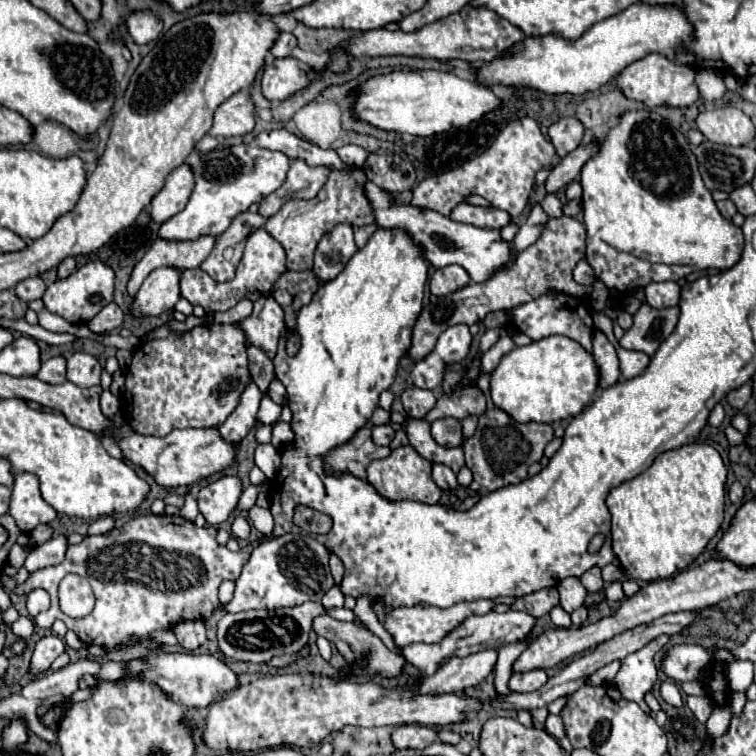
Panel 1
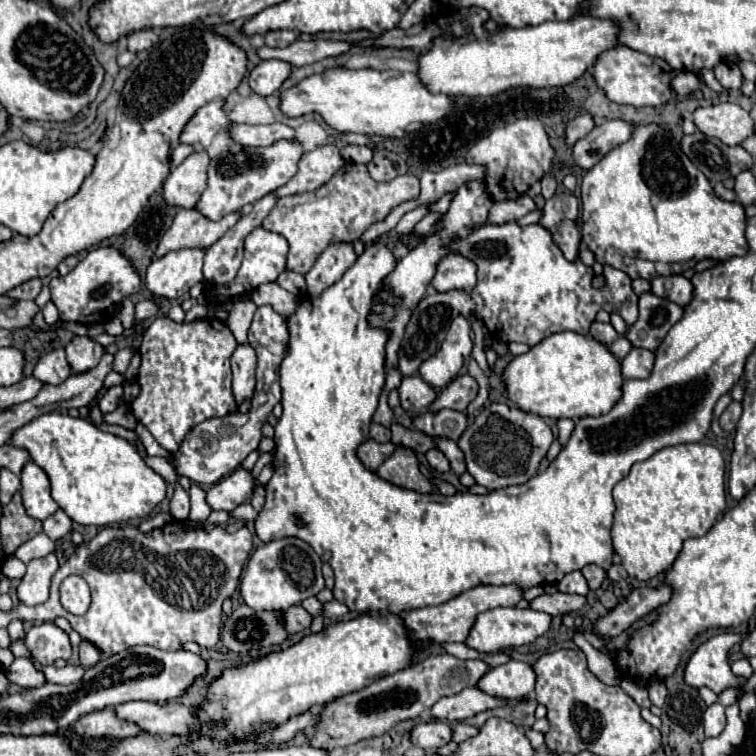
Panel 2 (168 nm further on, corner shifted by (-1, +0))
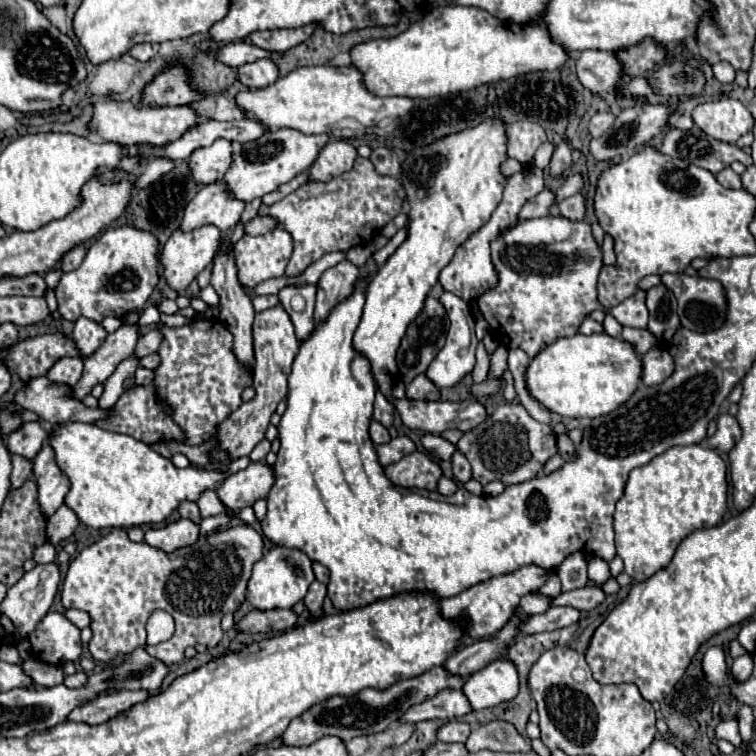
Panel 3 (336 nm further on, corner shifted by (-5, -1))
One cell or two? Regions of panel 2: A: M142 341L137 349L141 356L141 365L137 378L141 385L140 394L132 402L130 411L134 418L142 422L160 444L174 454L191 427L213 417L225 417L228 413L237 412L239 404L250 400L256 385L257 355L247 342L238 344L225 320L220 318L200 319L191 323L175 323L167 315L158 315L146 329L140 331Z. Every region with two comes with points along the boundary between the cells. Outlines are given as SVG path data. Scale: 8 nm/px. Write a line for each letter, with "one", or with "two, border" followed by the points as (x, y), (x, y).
A: two, border (239, 344), (235, 347), (229, 358), (231, 390), (237, 405)

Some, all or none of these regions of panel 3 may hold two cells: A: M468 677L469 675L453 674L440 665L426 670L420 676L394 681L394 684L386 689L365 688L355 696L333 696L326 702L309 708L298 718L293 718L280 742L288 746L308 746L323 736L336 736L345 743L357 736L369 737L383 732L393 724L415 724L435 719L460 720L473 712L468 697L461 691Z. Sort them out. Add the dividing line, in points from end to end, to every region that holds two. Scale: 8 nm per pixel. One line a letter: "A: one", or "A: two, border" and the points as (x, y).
A: two, border (460, 691), (448, 688), (439, 691), (411, 706), (404, 713), (401, 722)

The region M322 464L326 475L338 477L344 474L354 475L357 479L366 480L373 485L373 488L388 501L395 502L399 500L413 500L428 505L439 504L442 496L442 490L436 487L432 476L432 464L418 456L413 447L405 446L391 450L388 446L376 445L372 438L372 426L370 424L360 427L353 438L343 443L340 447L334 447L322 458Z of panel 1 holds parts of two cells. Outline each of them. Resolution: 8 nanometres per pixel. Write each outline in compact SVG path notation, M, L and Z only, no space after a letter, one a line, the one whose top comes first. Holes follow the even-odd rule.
M368 424L360 427L349 441L327 452L322 464L328 476L350 474L366 480L367 466L374 460L387 458L391 452L388 446L376 445L372 438L372 426Z
M405 446L392 450L385 459L371 462L366 469L366 482L388 501L413 500L428 505L439 504L442 490L436 487L432 476L432 464L418 456L413 447Z

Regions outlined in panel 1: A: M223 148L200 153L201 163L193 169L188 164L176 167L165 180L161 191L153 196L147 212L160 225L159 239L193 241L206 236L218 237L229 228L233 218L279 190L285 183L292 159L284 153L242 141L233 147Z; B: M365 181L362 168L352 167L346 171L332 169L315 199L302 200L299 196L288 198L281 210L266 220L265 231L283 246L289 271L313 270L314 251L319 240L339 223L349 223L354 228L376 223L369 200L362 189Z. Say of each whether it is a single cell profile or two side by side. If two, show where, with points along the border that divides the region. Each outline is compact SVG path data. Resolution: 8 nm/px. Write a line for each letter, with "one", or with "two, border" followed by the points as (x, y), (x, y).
A: two, border (192, 169), (193, 187), (186, 205), (160, 225)
B: one

